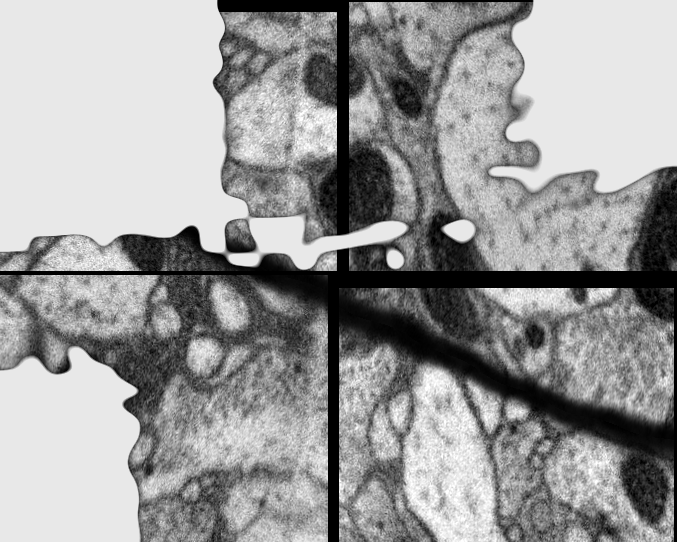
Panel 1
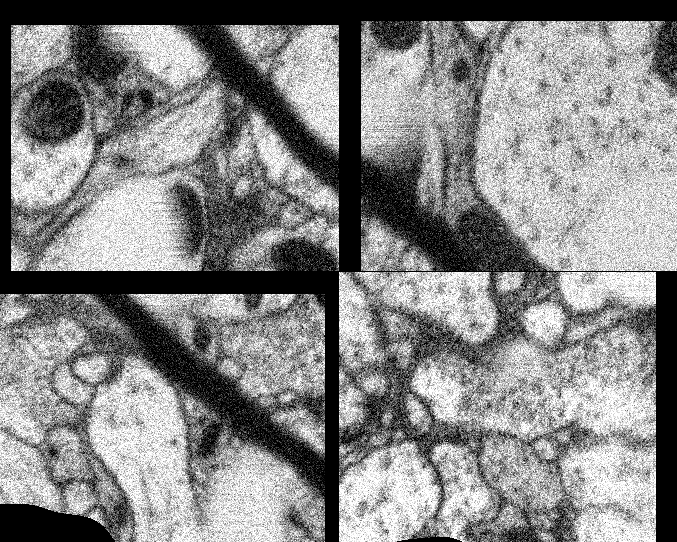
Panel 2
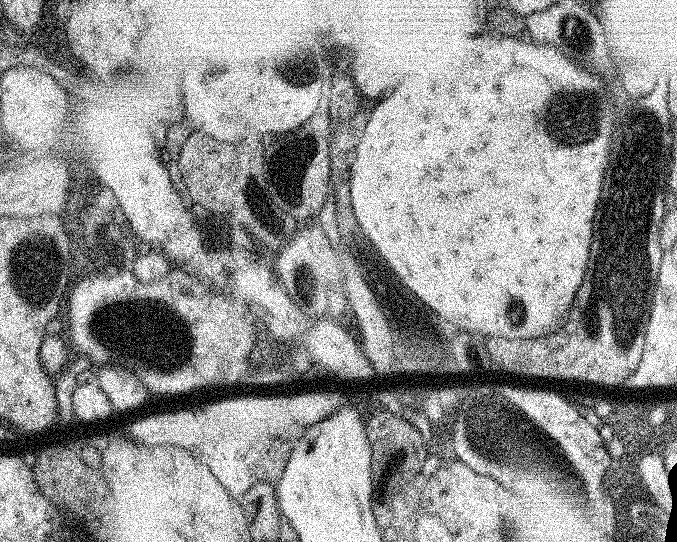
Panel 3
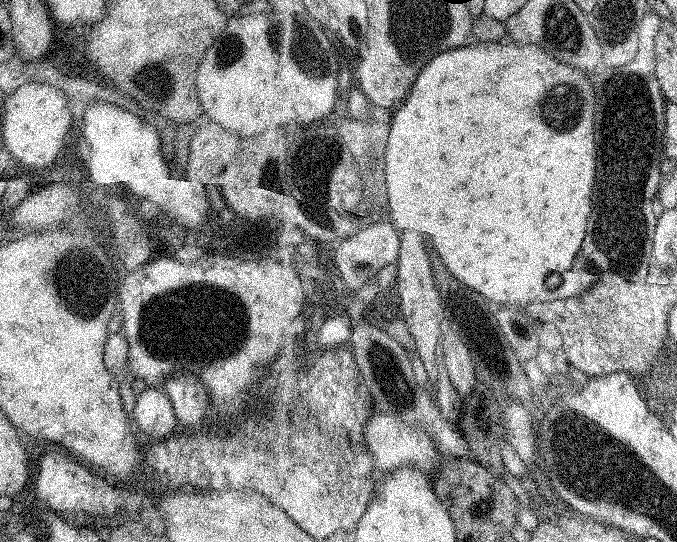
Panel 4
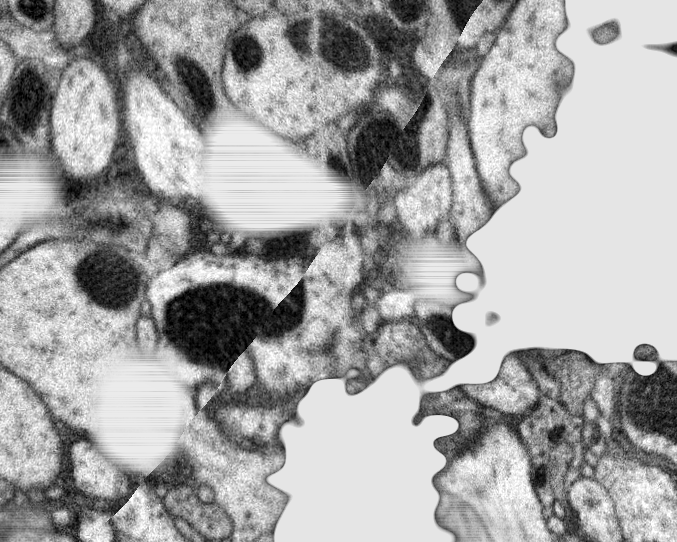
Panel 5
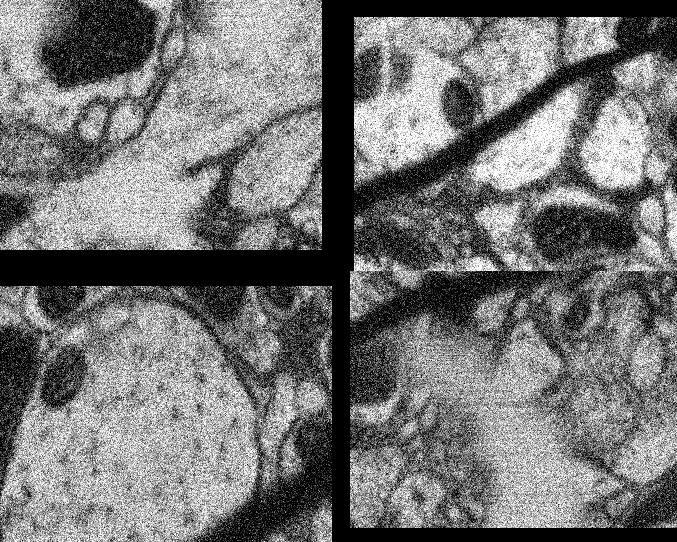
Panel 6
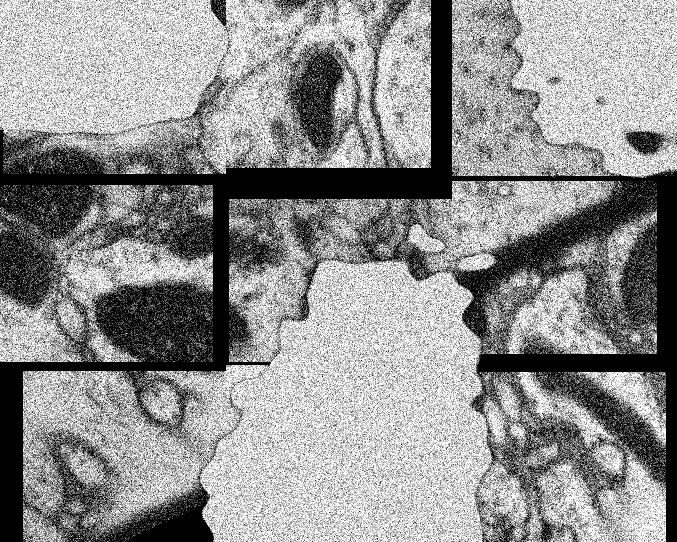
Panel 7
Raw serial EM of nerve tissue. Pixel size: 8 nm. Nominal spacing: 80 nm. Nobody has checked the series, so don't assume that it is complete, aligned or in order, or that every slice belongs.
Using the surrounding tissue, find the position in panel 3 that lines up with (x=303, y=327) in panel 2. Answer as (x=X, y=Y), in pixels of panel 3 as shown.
(x=563, y=359)

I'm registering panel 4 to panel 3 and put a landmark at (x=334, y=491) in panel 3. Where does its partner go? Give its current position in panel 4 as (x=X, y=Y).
(x=416, y=540)

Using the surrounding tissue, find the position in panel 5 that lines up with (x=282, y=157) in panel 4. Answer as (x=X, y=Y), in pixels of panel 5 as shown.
(x=342, y=159)

